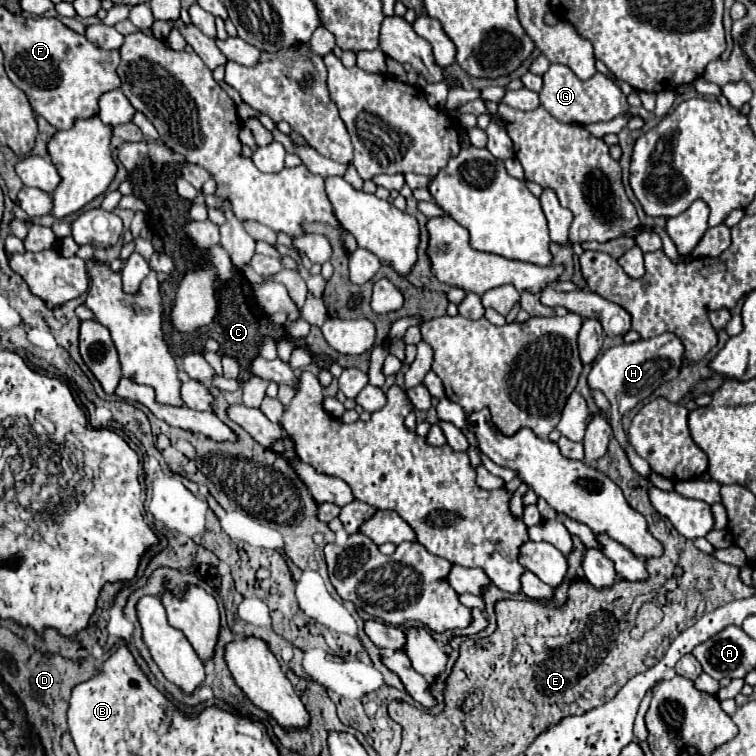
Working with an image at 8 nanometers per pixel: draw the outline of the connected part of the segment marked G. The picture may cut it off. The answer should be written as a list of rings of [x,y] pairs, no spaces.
[[[550,64],[548,72],[544,74],[544,88],[540,92],[540,104],[546,108],[554,118],[566,124],[590,124],[590,122],[606,122],[612,120],[628,110],[626,94],[604,74],[596,72],[590,80],[582,82],[568,66],[564,64]]]

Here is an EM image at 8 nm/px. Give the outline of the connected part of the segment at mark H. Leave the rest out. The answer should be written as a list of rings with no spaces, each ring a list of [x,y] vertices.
[[[666,332],[666,334],[660,334],[660,336],[654,336],[654,338],[648,338],[648,340],[638,340],[638,342],[632,342],[632,344],[620,344],[620,346],[614,346],[614,348],[608,348],[594,364],[592,364],[592,370],[588,374],[588,386],[590,390],[600,390],[608,400],[610,400],[610,416],[612,416],[612,428],[614,428],[614,438],[620,442],[620,446],[624,446],[624,452],[632,464],[632,468],[642,474],[642,476],[648,476],[650,474],[650,466],[646,460],[642,460],[634,448],[628,444],[628,438],[626,438],[626,432],[620,428],[620,418],[624,412],[632,410],[634,406],[638,406],[640,402],[644,402],[648,396],[654,394],[654,390],[676,378],[678,372],[680,372],[680,360],[682,360],[682,352],[684,352],[684,346],[682,342]]]

